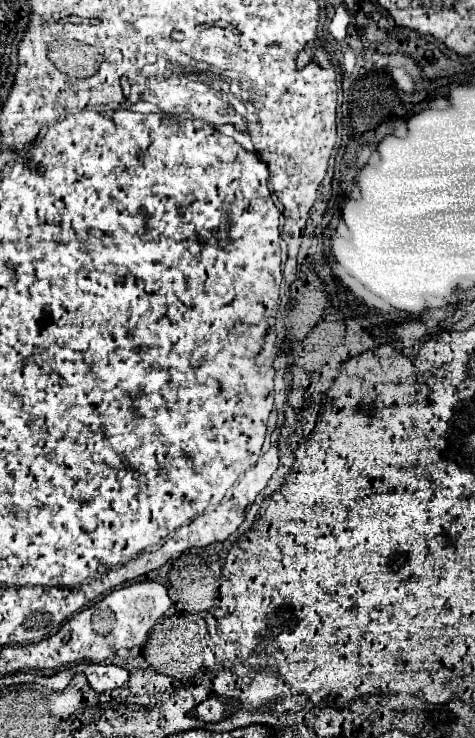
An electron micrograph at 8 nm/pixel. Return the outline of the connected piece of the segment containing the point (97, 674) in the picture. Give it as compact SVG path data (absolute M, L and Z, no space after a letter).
M82 664L80 670L88 678L88 684L100 694L124 686L130 678L130 674L124 668L106 666L106 664Z

